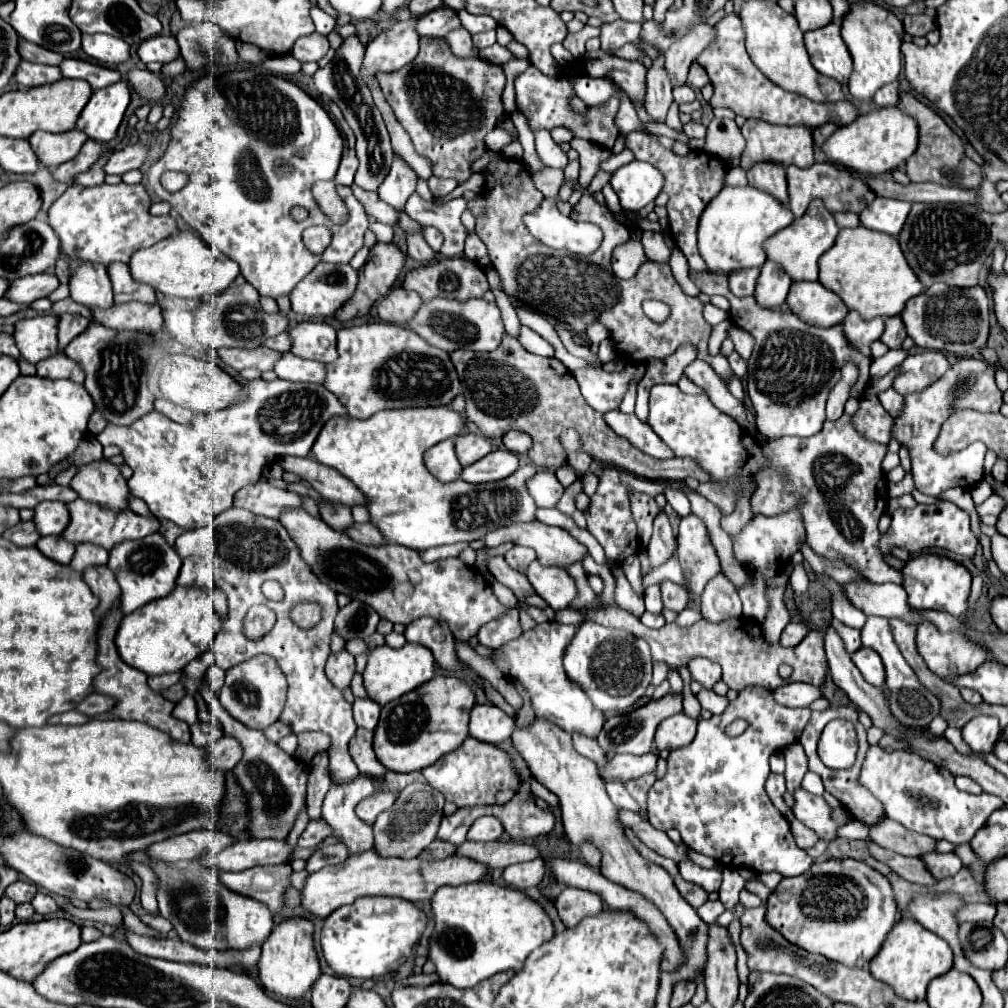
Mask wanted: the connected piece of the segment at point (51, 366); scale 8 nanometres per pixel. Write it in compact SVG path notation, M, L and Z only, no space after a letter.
M63 352L39 362L37 364L37 376L49 378L49 380L67 378L67 380L73 380L77 384L83 384L83 380L85 380L83 370L71 358L67 358Z

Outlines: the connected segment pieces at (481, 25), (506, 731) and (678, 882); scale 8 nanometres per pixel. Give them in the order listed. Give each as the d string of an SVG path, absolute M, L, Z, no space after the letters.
M459 10L457 16L459 16L461 24L463 24L471 34L485 32L485 30L495 30L495 28L497 28L497 22L495 22L491 16L475 16L475 14L469 14L467 10Z
M477 704L471 710L469 734L487 744L501 744L511 738L515 720L493 704Z
M681 876L675 878L675 886L677 886L677 890L681 892L681 896L683 896L693 908L699 908L699 906L703 906L703 904L707 902L707 892L705 892L701 886L691 884L691 882L685 882Z

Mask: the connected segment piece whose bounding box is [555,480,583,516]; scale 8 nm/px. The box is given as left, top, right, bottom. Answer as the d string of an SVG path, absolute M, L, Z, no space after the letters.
M577 480L575 484L571 484L571 486L565 490L565 494L562 495L561 500L559 500L559 504L555 504L555 508L557 508L559 512L563 512L563 514L571 516L571 514L575 512L575 502L573 502L573 498L575 498L575 494L577 494L579 490L583 490L581 480Z

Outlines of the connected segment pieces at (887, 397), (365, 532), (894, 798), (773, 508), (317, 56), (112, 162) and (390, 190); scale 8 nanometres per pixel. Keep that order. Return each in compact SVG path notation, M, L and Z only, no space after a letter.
M889 388L889 390L885 390L885 392L879 394L879 400L881 400L881 404L889 410L889 414L891 414L893 418L899 418L899 412L903 412L903 410L901 410L901 408L903 408L903 396L899 396L893 388Z
M351 524L345 530L345 534L351 540L361 542L361 544L369 544L369 546L381 546L381 544L385 544L383 536L379 534L379 530L373 524Z
M879 746L869 748L859 774L859 784L883 804L883 818L895 820L907 830L931 836L935 840L963 844L975 836L975 832L993 814L993 810L1003 808L1005 804L987 792L981 792L979 796L961 792L955 788L953 780L955 778L951 772L935 766L933 762L903 750L885 752Z
M841 416L835 422L825 422L823 430L809 438L779 438L773 442L763 444L763 454L767 456L767 470L757 472L757 490L751 496L751 510L753 514L775 516L787 510L799 510L803 516L803 524L807 530L809 546L827 558L841 558L859 570L865 578L875 584L895 582L901 584L901 572L893 570L883 562L883 554L877 548L879 542L879 528L877 522L887 508L889 494L887 494L887 476L883 476L881 462L885 458L887 446L871 444L863 440L851 426L849 416Z
M317 32L303 36L295 42L291 54L299 60L299 62L319 62L329 50L329 40L325 36L319 36Z
M133 144L123 150L111 152L107 164L103 166L103 172L105 174L125 174L129 170L141 168L141 164L147 160L147 150L149 150L149 146Z
M395 154L391 172L379 186L379 198L395 210L403 210L407 198L415 192L415 182L417 174L405 164L405 160L401 160L401 156Z

